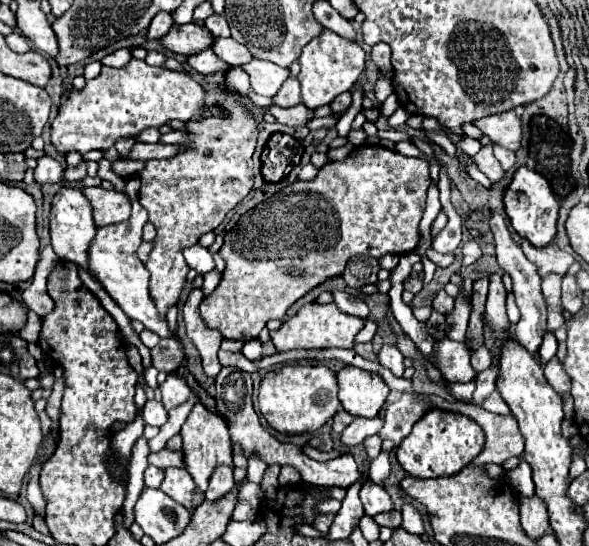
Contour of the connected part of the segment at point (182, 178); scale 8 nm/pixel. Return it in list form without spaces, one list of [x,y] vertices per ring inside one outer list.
[[[226,71],[206,75],[206,99],[204,109],[218,105],[228,111],[226,117],[202,117],[196,113],[192,121],[186,121],[188,139],[186,151],[168,159],[150,159],[140,171],[140,205],[148,211],[150,223],[156,227],[154,247],[146,269],[150,271],[150,295],[160,315],[166,315],[168,307],[178,303],[186,283],[190,267],[184,261],[182,251],[198,243],[198,239],[214,231],[254,185],[252,153],[258,141],[258,125],[254,113],[246,107],[246,99],[232,93],[226,87]]]

